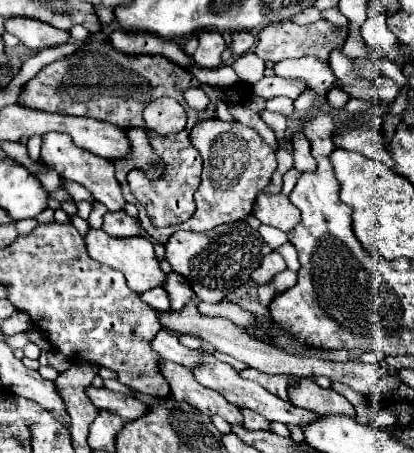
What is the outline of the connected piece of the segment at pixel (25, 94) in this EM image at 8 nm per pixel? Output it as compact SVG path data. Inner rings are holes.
M90 42L82 46L74 56L52 62L46 68L42 68L36 78L24 84L24 88L18 94L18 102L30 108L46 110L46 112L106 120L120 128L132 128L132 126L144 128L142 110L146 108L146 104L150 104L152 100L160 96L172 96L188 112L186 126L193 128L200 120L216 117L216 100L220 96L228 102L244 100L240 90L242 88L234 88L234 90L226 90L224 94L220 94L216 88L200 84L188 70L170 62L164 56L128 56L128 54L114 50L112 46L104 42ZM188 88L202 88L208 94L210 103L206 110L198 112L187 105L184 92Z

